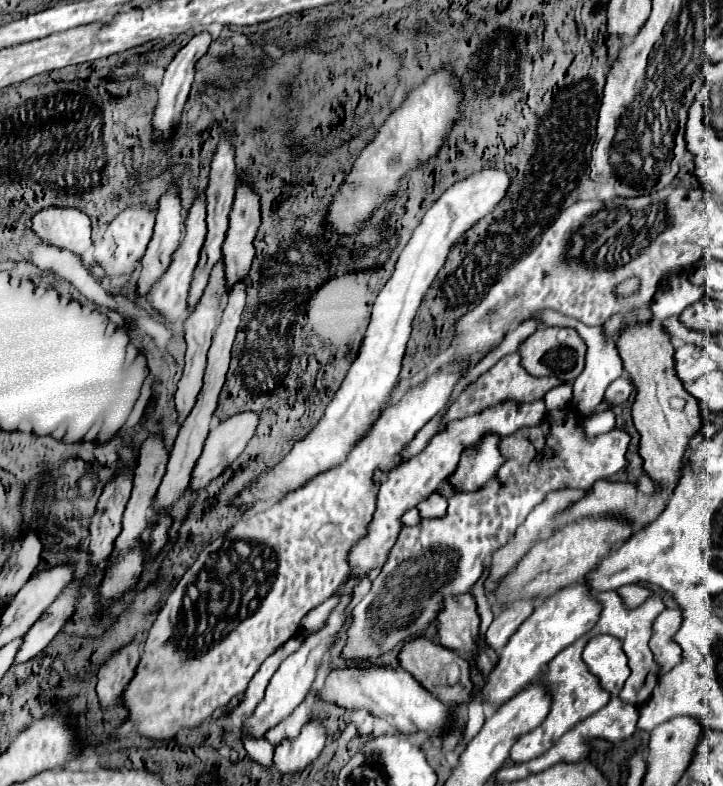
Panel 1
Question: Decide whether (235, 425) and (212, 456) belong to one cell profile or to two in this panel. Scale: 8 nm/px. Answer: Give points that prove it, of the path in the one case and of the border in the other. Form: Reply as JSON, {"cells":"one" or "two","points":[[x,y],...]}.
{"cells":"one","points":[[218,440]]}

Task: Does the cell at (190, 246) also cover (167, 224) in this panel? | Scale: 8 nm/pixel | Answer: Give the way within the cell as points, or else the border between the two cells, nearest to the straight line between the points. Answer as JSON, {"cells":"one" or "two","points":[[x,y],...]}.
{"cells":"two","points":[[150,296],[151,289],[168,269],[168,266],[170,266],[171,257],[181,242],[185,211]]}

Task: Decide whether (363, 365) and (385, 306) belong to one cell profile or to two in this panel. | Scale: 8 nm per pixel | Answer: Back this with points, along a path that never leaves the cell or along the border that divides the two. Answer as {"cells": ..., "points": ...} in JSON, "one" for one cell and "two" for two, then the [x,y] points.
{"cells":"one","points":[[386,339]]}

